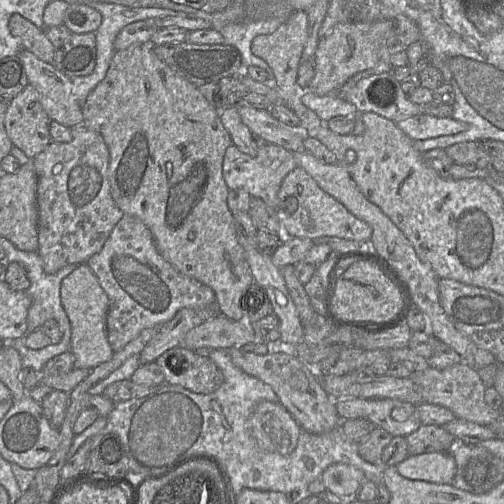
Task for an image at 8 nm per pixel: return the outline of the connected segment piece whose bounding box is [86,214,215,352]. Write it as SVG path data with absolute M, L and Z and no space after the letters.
M124 214L113 228L101 251L86 264L97 276L109 298L107 334L114 352L124 348L144 329L160 327L182 308L204 309L215 306L213 290L190 278L163 259L152 233L137 217Z

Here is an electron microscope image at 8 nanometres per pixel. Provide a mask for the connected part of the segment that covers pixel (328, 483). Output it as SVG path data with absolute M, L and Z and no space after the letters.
M344 463L329 465L322 472L320 479L329 491L342 497L353 497L366 480L360 469Z

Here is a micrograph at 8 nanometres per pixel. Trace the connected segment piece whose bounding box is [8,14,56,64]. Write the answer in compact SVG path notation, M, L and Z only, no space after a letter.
M13 14L8 26L10 33L21 40L23 49L29 50L42 61L52 64L56 49L47 38L44 28L36 27L20 14Z

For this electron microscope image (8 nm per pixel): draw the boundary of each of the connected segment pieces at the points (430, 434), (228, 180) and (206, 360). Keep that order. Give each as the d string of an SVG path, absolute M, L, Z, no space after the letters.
M421 425L406 436L408 455L449 452L458 442L443 426Z
M233 143L226 149L223 177L228 189L244 189L251 197L260 198L268 206L277 208L277 194L283 179L297 166L293 153L280 145L266 143L258 147L256 156L241 152Z
M182 345L165 351L155 362L162 370L166 383L194 393L212 393L224 381L223 373L209 356L202 357Z

